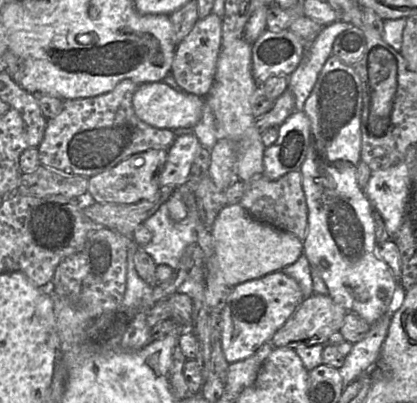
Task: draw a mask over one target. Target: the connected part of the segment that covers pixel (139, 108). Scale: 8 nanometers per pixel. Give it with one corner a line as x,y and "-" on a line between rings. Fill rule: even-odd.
163,81
139,85
132,99
140,120
171,130
193,128
202,117
204,102
205,97
179,92

